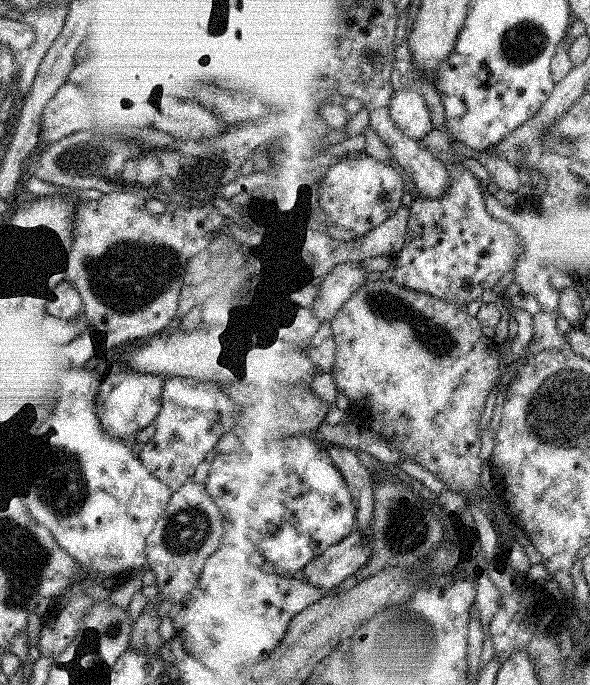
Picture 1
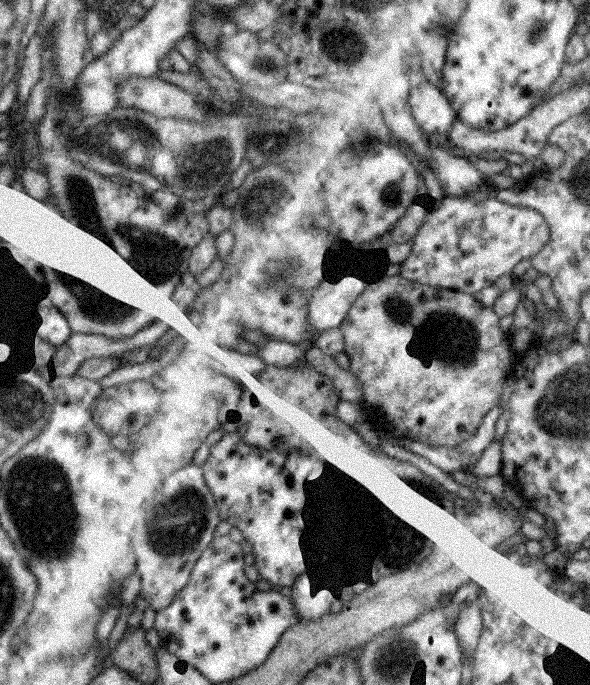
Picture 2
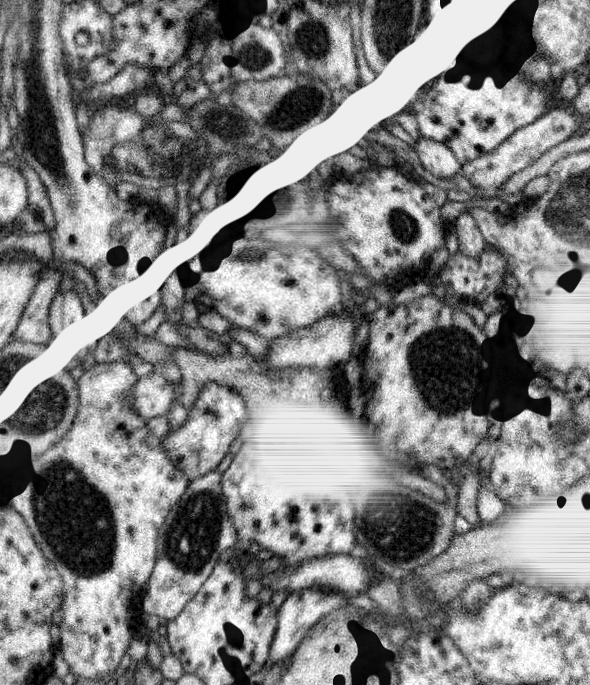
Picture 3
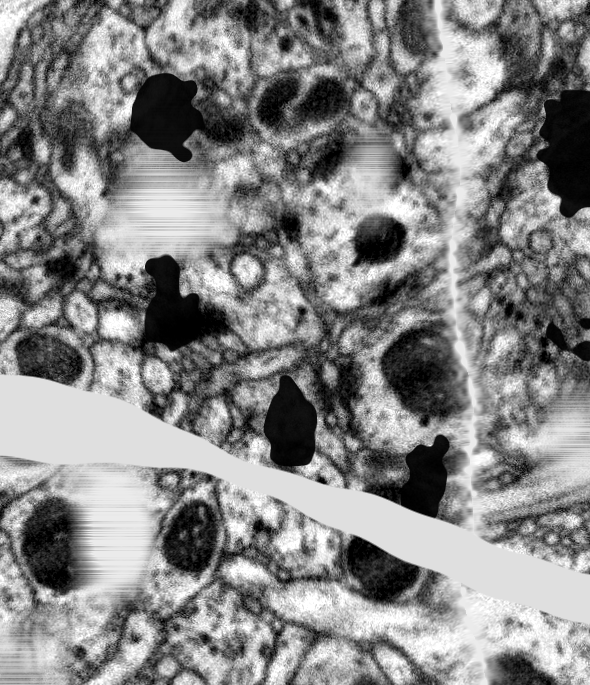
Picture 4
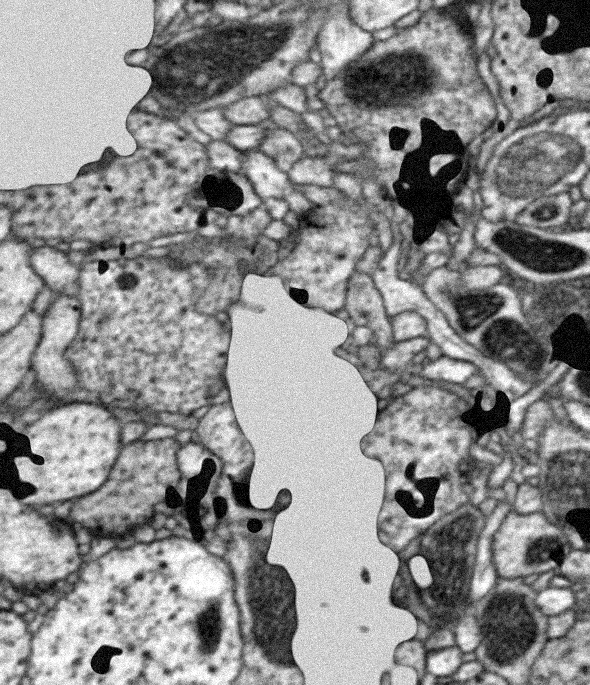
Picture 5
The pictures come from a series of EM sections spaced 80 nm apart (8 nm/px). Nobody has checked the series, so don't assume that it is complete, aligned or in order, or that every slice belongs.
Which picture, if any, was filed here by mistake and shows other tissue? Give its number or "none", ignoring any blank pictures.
5

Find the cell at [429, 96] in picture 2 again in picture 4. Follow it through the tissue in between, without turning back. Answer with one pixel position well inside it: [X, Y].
[439, 149]

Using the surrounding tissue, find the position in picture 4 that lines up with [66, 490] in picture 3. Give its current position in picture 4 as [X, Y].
[55, 510]

